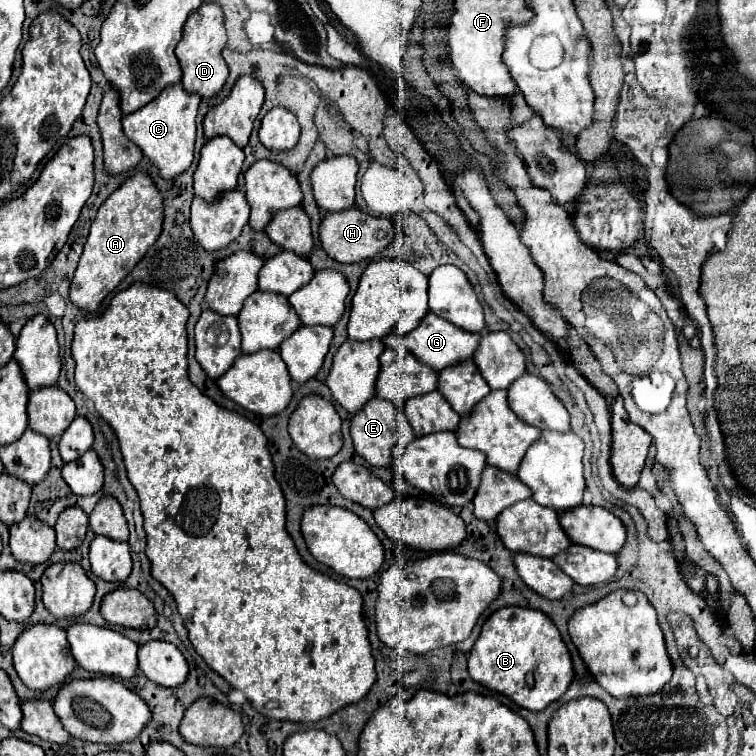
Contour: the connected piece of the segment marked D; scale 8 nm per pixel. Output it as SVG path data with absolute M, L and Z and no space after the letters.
M204 1L184 23L184 37L176 47L176 57L182 65L182 85L186 91L194 91L200 97L214 97L228 79L228 65L222 59L222 49L226 45L224 13L218 3Z

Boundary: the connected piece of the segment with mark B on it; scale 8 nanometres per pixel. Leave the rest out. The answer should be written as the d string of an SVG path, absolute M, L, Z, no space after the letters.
M502 607L482 625L482 633L468 653L468 673L488 689L510 697L528 711L542 711L572 683L570 653L548 615L526 607Z

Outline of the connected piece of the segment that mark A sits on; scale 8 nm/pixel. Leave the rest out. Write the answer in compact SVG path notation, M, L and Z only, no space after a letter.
M146 171L128 177L110 197L100 205L96 219L90 225L90 235L84 253L74 273L70 299L84 311L96 311L104 297L108 297L118 283L136 267L146 251L156 243L164 223L162 193Z

